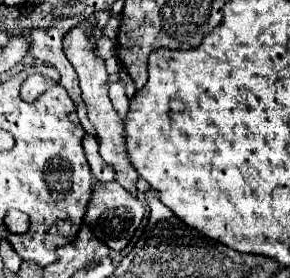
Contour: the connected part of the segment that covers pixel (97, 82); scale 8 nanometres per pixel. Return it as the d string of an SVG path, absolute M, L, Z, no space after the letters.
M86 17L80 25L72 27L64 35L64 53L66 53L68 61L74 65L78 77L80 77L82 99L84 99L86 109L88 109L88 119L96 129L100 157L114 169L116 181L120 185L124 185L136 197L136 193L138 193L138 189L136 189L138 175L136 175L134 167L128 163L128 157L126 157L126 151L124 151L124 123L122 123L118 111L112 107L112 101L108 97L108 71L104 67L104 59L100 59L100 55L96 53L96 45L94 45L94 39L96 39L94 35L96 33L98 33L96 17Z

